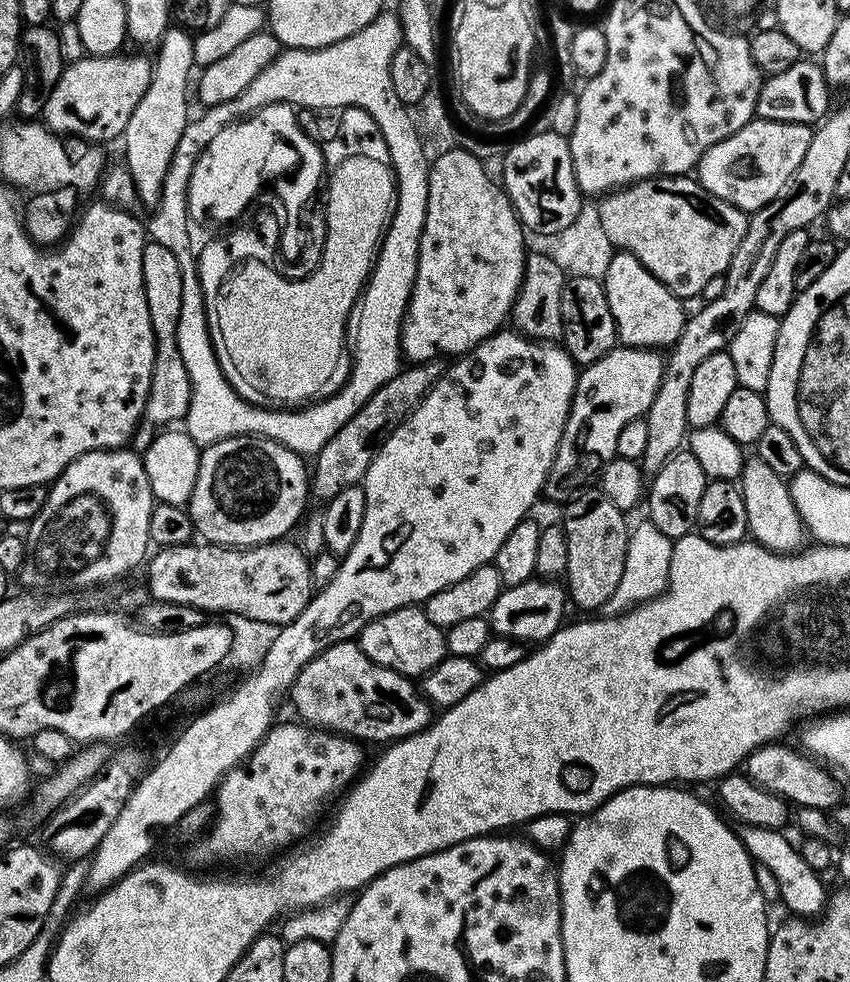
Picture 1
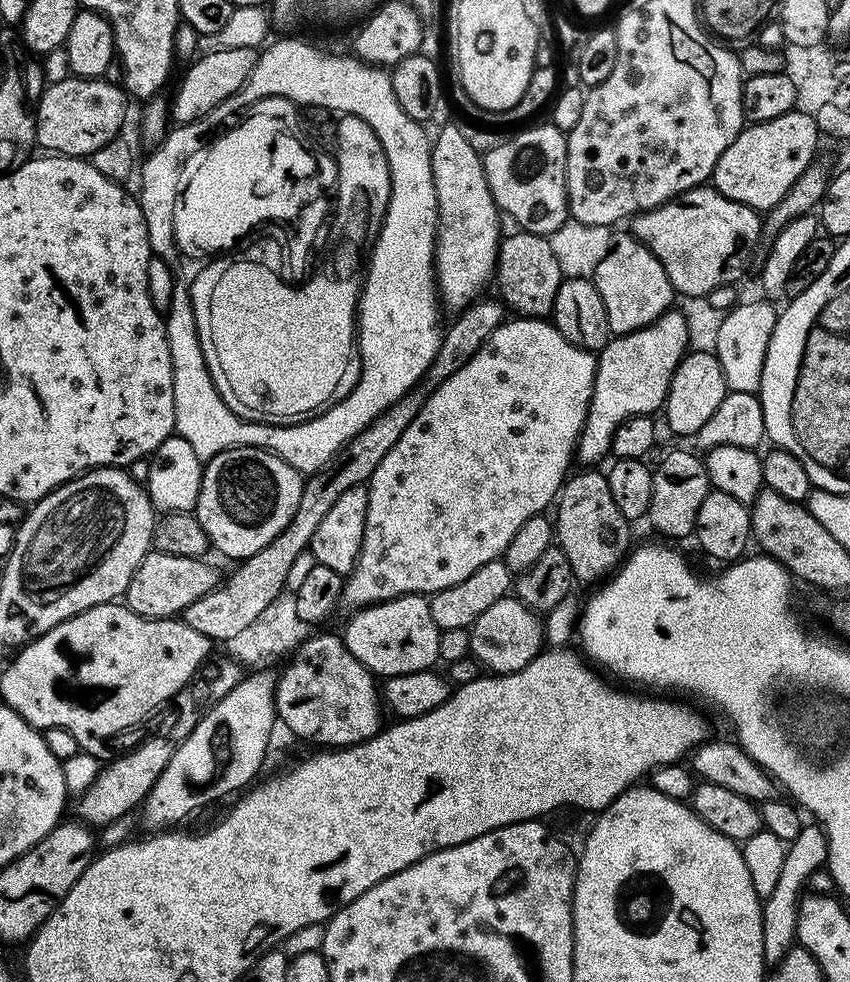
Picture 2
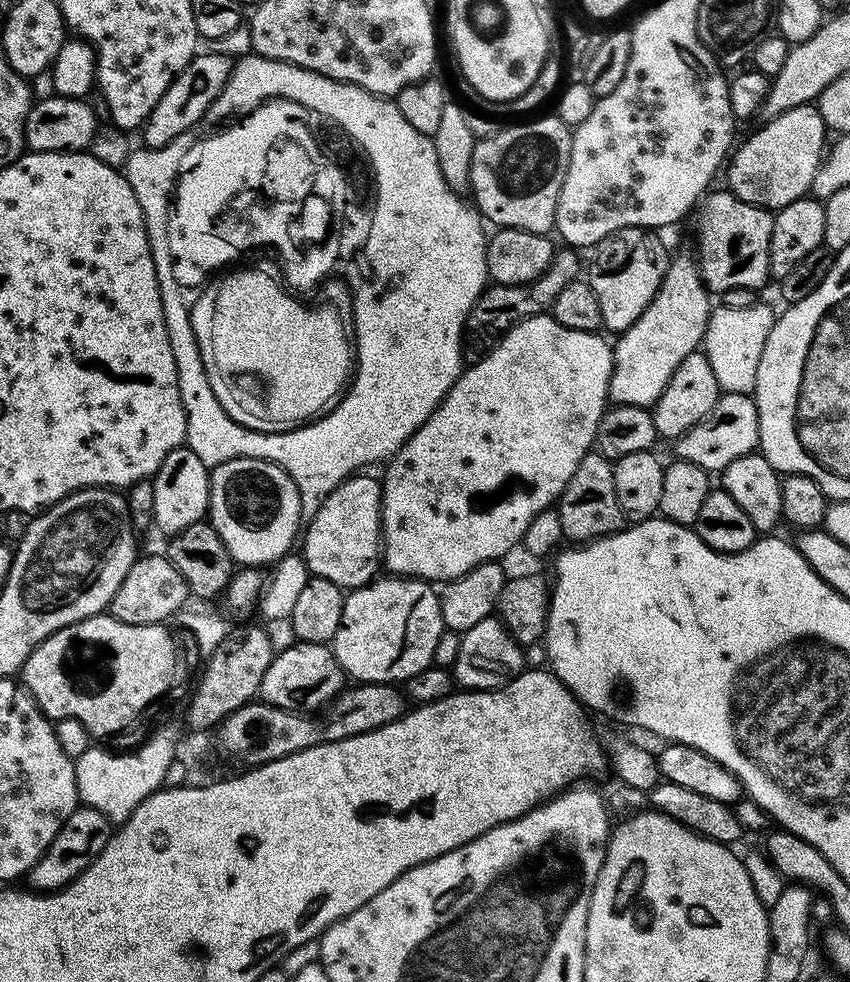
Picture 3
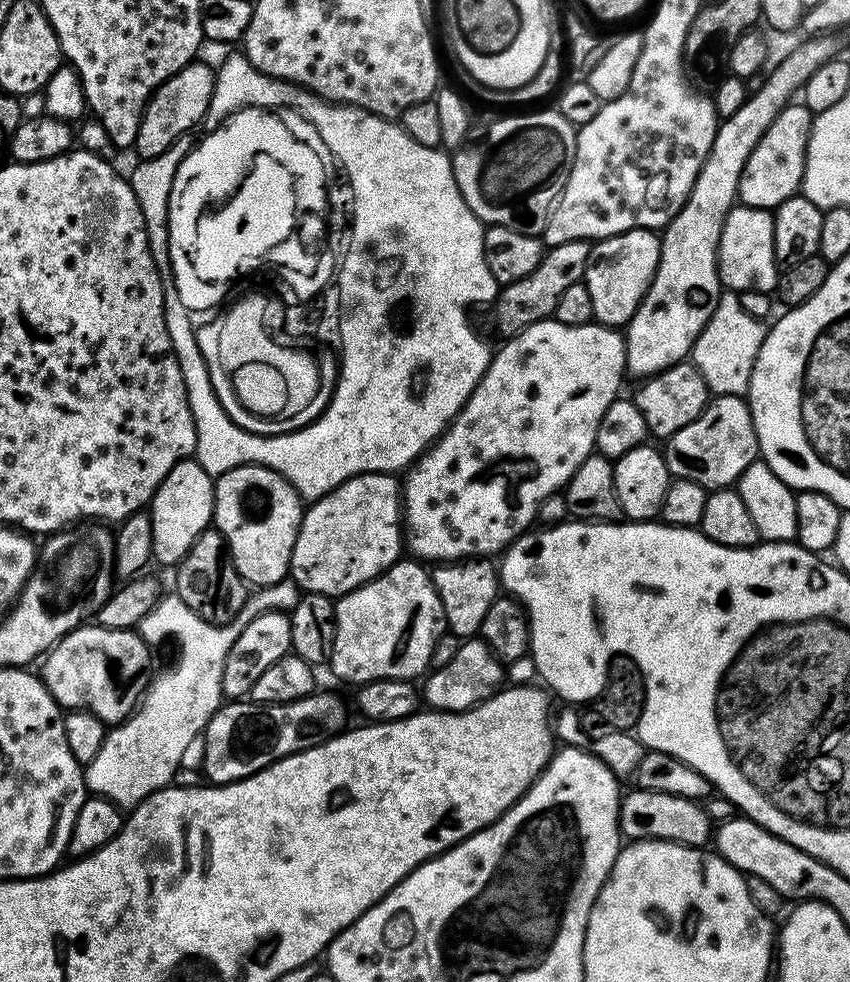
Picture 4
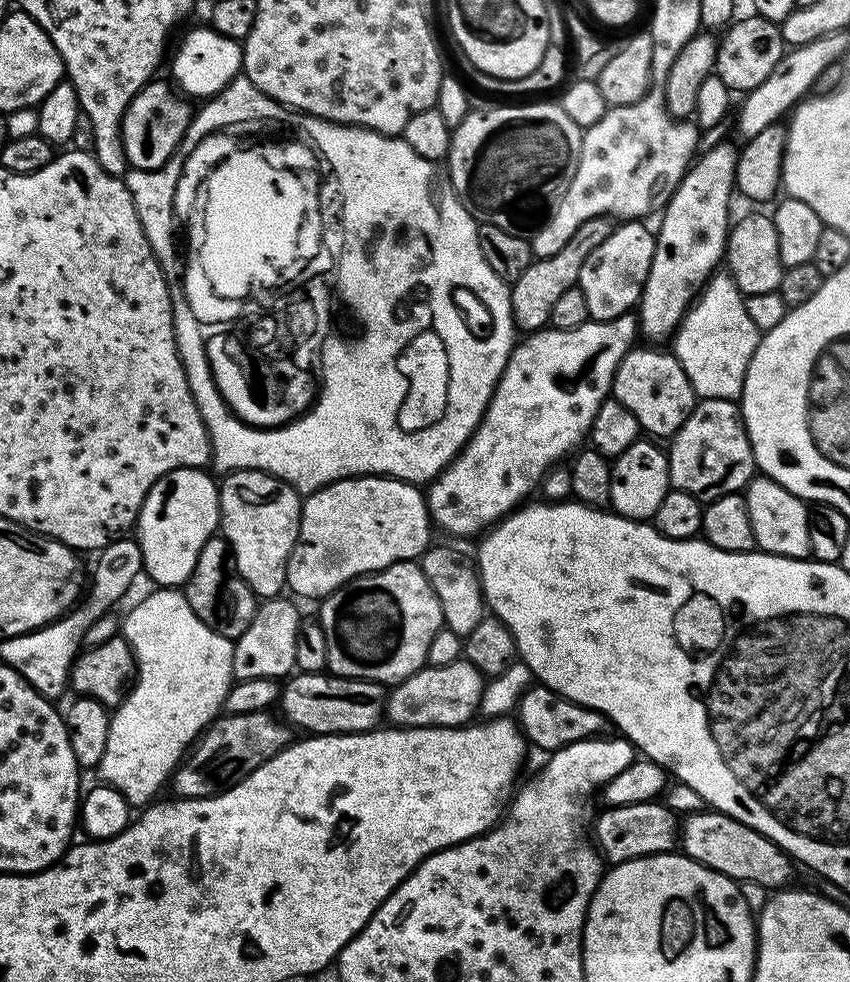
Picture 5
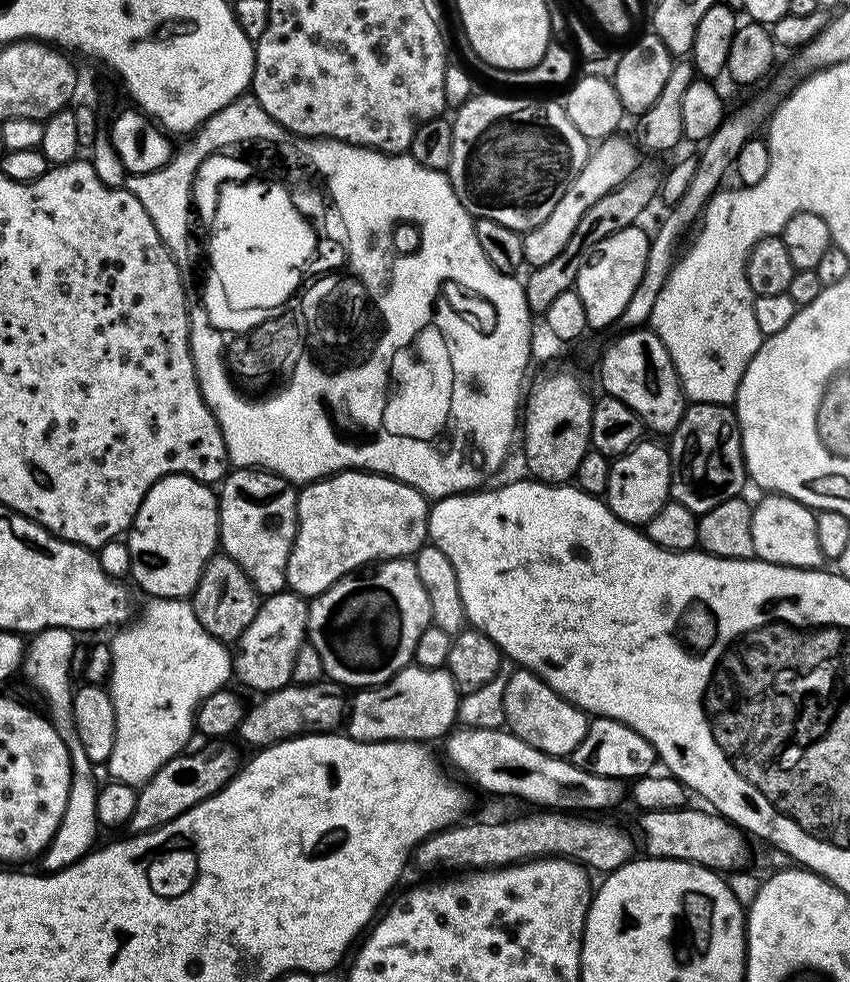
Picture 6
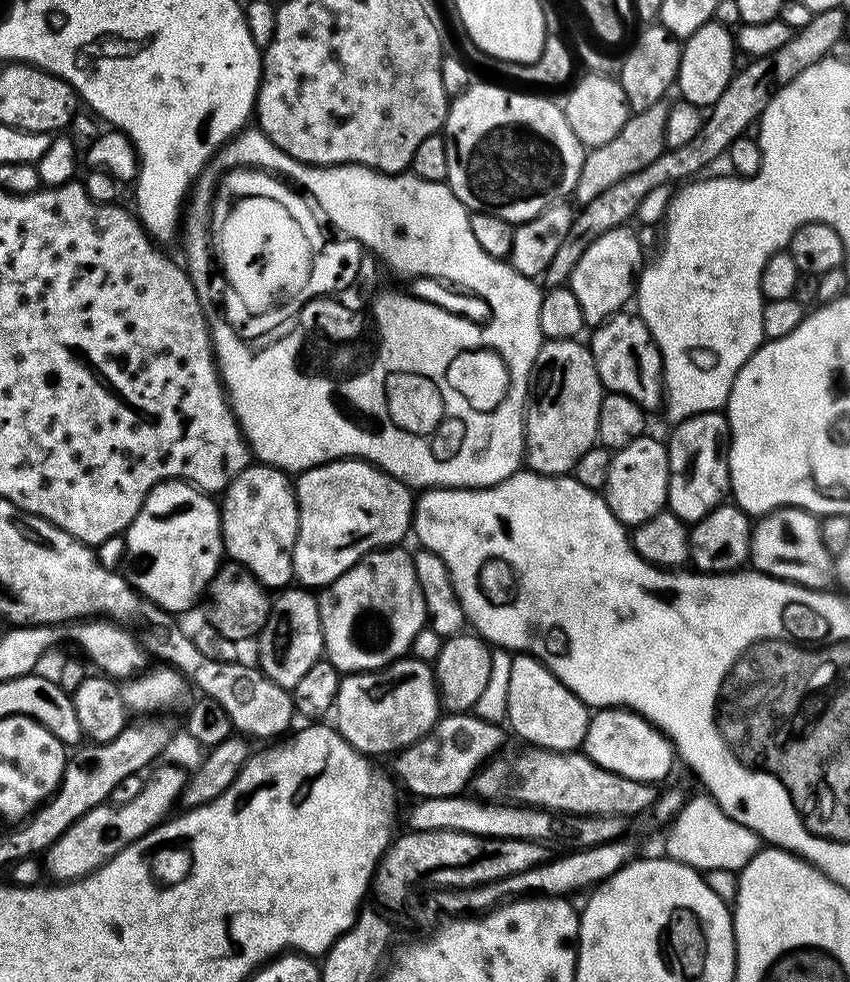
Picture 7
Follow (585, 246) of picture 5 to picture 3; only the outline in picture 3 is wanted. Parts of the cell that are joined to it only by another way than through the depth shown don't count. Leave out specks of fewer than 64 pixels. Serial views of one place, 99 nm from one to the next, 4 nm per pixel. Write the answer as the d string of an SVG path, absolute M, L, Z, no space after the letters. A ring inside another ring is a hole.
M564 246L553 255L552 265L547 268L534 282L519 284L518 286L506 286L495 282L489 283L484 292L473 302L468 311L466 328L469 333L476 332L479 328L485 328L488 332L503 334L509 328L513 328L518 322L526 318L534 318L551 313L554 306L554 298L570 282L581 279L582 264L580 268L581 253L571 246Z

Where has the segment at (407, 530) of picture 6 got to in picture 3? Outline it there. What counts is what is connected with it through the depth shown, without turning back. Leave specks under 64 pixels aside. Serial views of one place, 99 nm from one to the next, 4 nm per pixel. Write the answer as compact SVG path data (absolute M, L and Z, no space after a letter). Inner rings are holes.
M353 474L337 486L330 495L322 502L322 506L313 514L307 521L306 527L302 532L302 544L304 540L304 549L302 555L304 557L304 565L308 567L309 573L318 578L326 578L326 582L334 582L339 588L351 590L354 588L363 588L366 584L371 584L374 577L377 575L376 567L379 569L382 564L382 533L380 531L380 503L384 497L382 484L379 479L376 480L372 476L364 476L368 474Z

